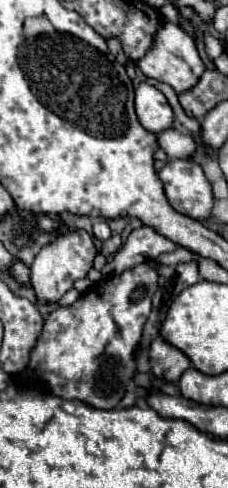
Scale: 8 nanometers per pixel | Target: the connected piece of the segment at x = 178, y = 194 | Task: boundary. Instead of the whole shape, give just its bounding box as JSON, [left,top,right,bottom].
[158,159,212,221]

